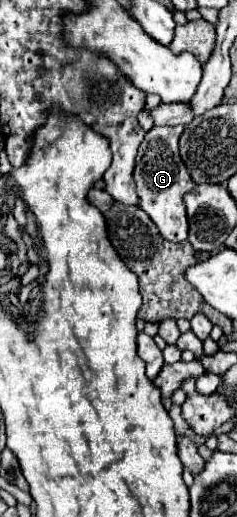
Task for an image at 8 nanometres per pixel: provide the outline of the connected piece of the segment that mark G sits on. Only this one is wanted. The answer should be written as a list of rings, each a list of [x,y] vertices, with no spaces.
[[[153,126],[137,154],[137,166],[135,166],[135,184],[137,184],[137,194],[141,198],[141,208],[151,216],[151,220],[157,224],[161,236],[171,242],[183,242],[187,240],[187,212],[183,206],[183,196],[189,192],[195,182],[189,176],[185,164],[181,162],[179,156],[179,136],[183,132],[183,126]]]

